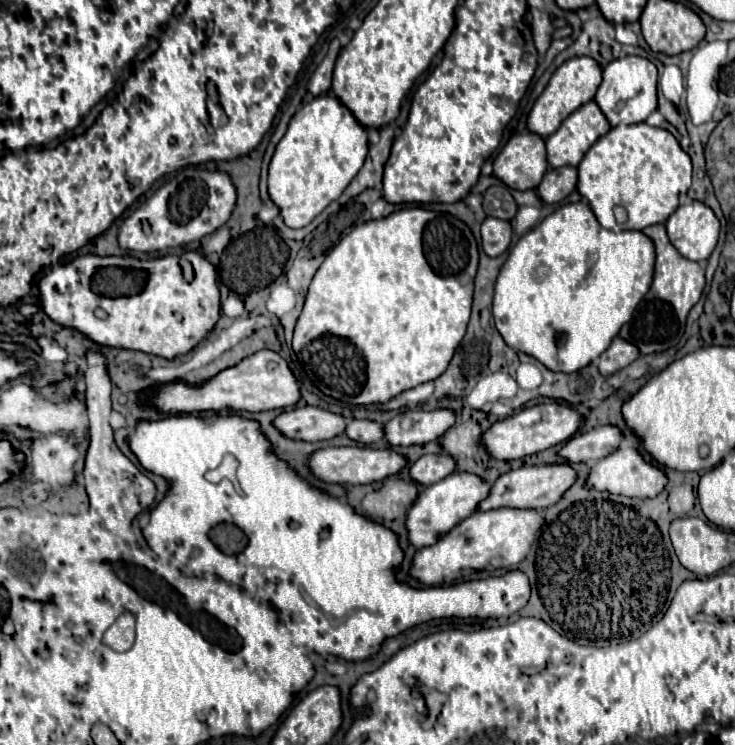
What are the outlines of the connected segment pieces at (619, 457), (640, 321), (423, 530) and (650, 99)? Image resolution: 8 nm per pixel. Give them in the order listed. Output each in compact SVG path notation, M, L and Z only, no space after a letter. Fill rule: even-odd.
M619 446L617 452L601 458L595 466L591 466L591 472L585 480L585 488L607 490L611 494L633 496L633 498L653 498L665 488L665 484L667 484L667 478L663 476L663 472L657 466L647 464L641 458L641 454L631 446Z
M663 224L649 226L643 230L643 234L649 236L655 244L655 254L657 254L655 256L655 274L653 274L649 292L643 296L631 322L621 328L619 338L629 342L629 336L631 336L631 344L635 344L641 354L657 354L657 352L669 350L671 346L677 346L679 340L683 338L685 318L687 318L689 310L697 304L697 300L701 298L703 288L705 288L705 270L697 262L683 258L673 248Z
M453 472L447 478L439 480L437 484L427 486L407 512L405 528L407 528L409 542L415 548L425 548L435 544L439 536L447 534L457 522L461 522L463 518L471 516L477 510L477 504L487 498L489 488L491 486L487 482L483 482L479 476L469 472Z
M625 56L603 68L603 82L595 94L595 102L611 126L645 122L657 108L657 68L641 56Z

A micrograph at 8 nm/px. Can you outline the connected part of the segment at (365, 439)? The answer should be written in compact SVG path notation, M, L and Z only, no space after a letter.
M349 420L345 436L361 444L375 444L383 440L383 426L371 420Z

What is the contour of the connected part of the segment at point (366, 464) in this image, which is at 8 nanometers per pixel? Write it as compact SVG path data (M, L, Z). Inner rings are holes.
M369 446L321 448L321 450L315 450L307 460L309 472L315 478L319 478L321 482L327 482L327 484L369 484L369 482L377 482L377 480L383 480L391 474L397 474L405 464L407 464L407 460L391 448L377 450L377 448L369 448Z

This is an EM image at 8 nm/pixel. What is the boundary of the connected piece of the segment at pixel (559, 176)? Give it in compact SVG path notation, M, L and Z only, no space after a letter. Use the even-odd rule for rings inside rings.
M573 166L551 168L545 172L541 184L537 186L537 194L545 204L557 204L567 198L577 184L577 170Z

